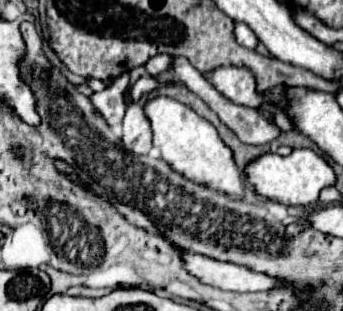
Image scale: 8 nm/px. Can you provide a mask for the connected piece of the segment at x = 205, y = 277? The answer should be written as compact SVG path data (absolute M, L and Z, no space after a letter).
M184 254L184 264L190 274L194 274L204 284L234 290L234 292L260 292L278 286L278 280L266 274L252 272L244 266L212 260L198 254Z

